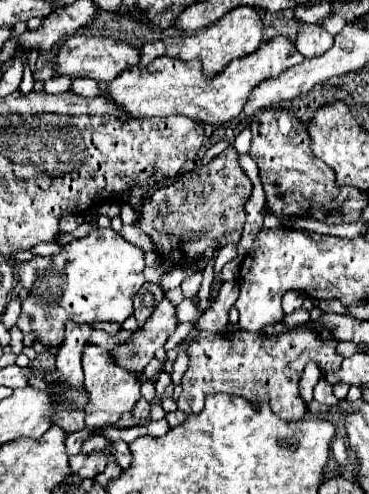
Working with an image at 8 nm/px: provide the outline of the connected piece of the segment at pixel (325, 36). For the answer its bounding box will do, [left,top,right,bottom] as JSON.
[296,20,332,56]

